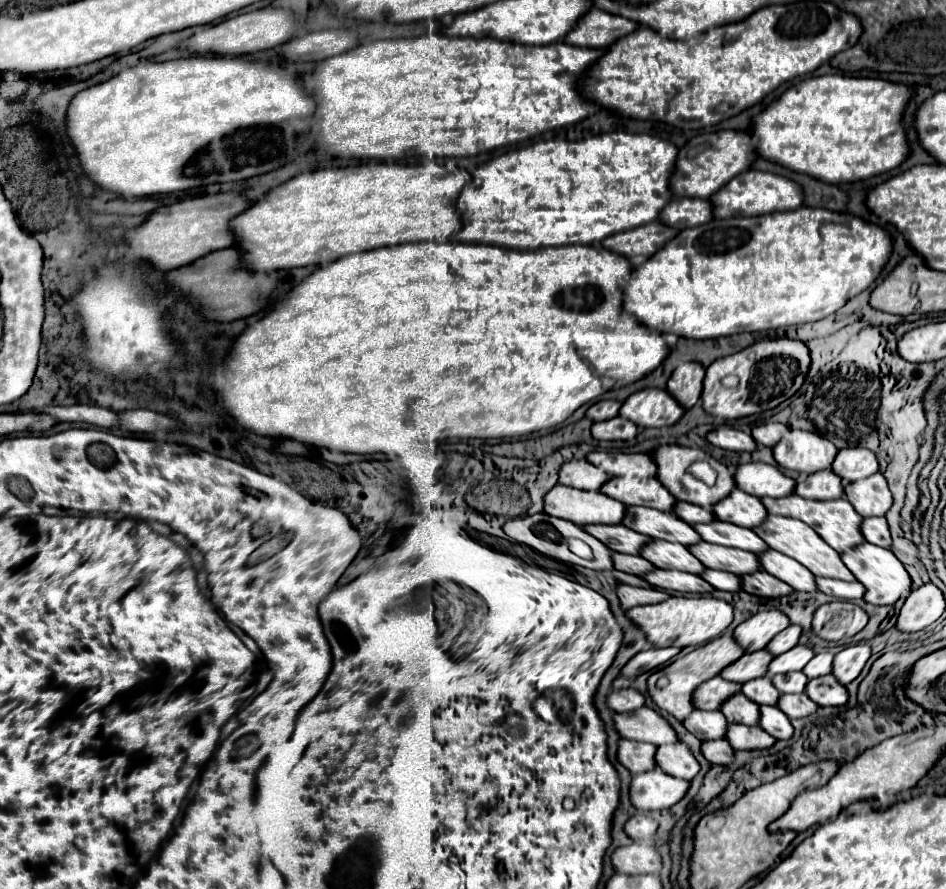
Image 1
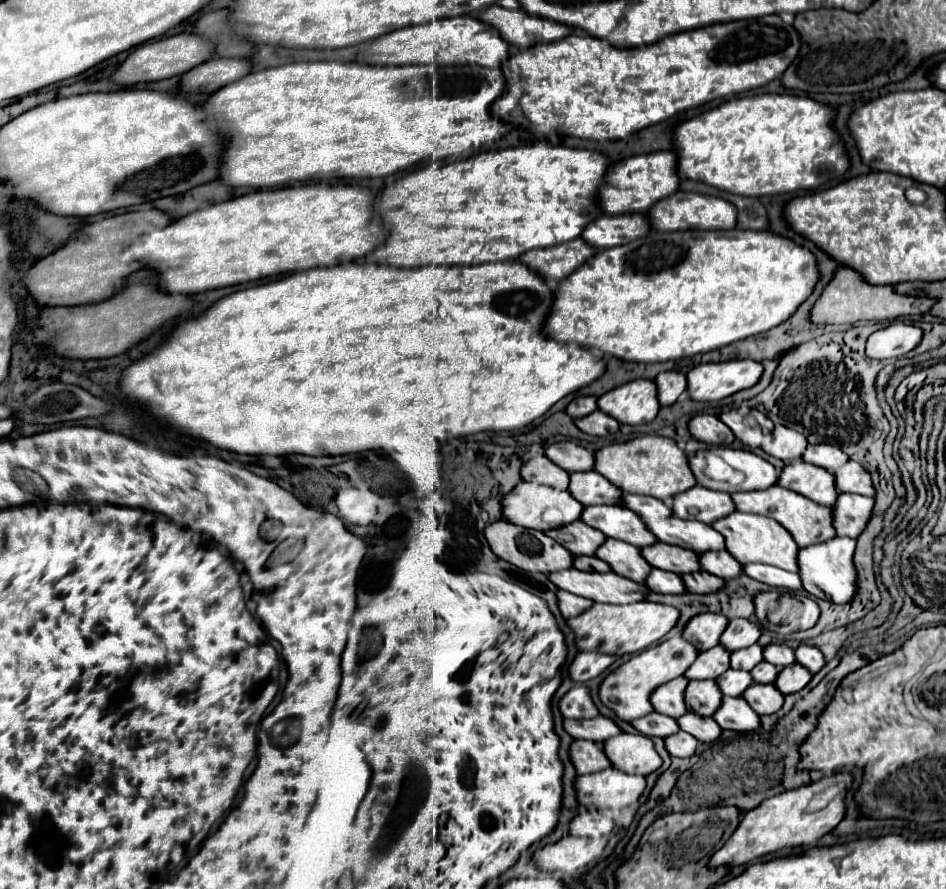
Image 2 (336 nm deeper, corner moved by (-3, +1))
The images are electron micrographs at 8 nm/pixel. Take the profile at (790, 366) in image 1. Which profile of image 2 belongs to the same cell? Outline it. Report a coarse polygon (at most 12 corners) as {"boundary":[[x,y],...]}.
{"boundary":[[751,359],[697,365],[687,373],[695,401],[719,401],[755,385]]}

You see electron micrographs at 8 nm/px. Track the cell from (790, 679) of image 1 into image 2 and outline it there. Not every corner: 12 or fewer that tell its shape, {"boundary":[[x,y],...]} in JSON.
{"boundary":[[767,661],[751,669],[755,683],[773,683],[779,669]]}

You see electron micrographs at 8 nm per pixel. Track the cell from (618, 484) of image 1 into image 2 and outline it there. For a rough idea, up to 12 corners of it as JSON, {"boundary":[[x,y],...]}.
{"boundary":[[595,471],[571,473],[567,491],[585,507],[623,495]]}

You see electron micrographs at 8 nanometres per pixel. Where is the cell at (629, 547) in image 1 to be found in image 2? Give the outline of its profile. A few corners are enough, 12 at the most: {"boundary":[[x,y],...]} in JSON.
{"boundary":[[581,519],[545,533],[573,555],[595,555],[605,541]]}

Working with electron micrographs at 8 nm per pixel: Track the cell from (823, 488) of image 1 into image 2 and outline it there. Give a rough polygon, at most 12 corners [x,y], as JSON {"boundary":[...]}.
{"boundary":[[793,459],[777,485],[825,507],[837,499],[835,477]]}

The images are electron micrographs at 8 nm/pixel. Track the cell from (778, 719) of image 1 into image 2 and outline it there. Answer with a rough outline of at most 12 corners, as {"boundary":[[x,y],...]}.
{"boundary":[[723,697],[713,719],[721,729],[755,731],[759,715],[747,701]]}

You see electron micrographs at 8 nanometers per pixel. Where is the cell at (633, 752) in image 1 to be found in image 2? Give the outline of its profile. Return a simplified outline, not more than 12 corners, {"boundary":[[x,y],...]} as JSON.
{"boundary":[[573,741],[569,759],[577,775],[611,767],[603,747],[591,741]]}

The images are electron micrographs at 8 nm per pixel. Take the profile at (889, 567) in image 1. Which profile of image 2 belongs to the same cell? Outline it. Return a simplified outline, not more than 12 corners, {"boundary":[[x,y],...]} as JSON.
{"boundary":[[855,541],[797,553],[803,589],[833,603],[855,593]]}

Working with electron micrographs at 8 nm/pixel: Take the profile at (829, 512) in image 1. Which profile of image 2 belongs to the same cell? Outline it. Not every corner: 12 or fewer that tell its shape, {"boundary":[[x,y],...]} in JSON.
{"boundary":[[779,485],[731,495],[781,523],[799,547],[835,537],[831,509]]}

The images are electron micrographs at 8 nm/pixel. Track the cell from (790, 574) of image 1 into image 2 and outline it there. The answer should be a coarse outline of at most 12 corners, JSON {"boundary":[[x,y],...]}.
{"boundary":[[727,551],[699,555],[701,571],[721,579],[739,577],[739,561]]}

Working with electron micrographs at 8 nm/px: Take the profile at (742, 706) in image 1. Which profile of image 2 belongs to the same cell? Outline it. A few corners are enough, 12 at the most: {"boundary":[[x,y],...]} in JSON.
{"boundary":[[689,681],[685,707],[709,717],[719,709],[715,681]]}

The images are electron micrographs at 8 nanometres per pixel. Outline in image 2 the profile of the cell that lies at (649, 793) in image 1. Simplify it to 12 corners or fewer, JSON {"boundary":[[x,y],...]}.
{"boundary":[[613,767],[573,781],[579,805],[619,809],[645,791]]}

